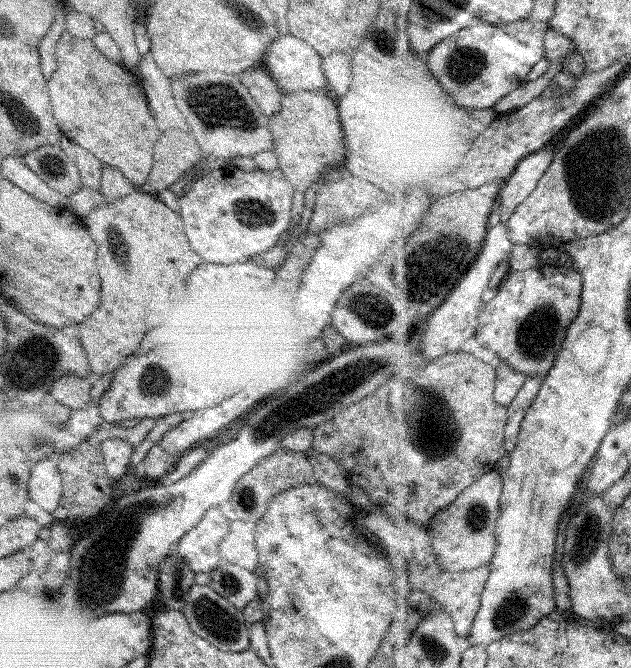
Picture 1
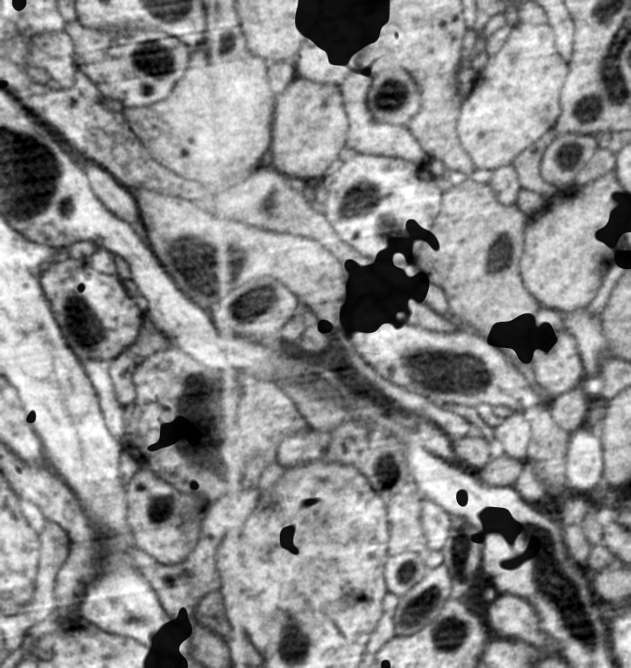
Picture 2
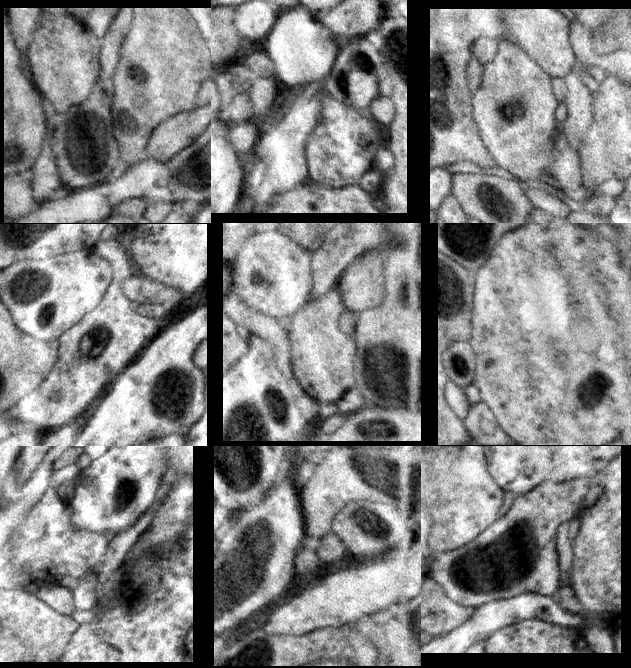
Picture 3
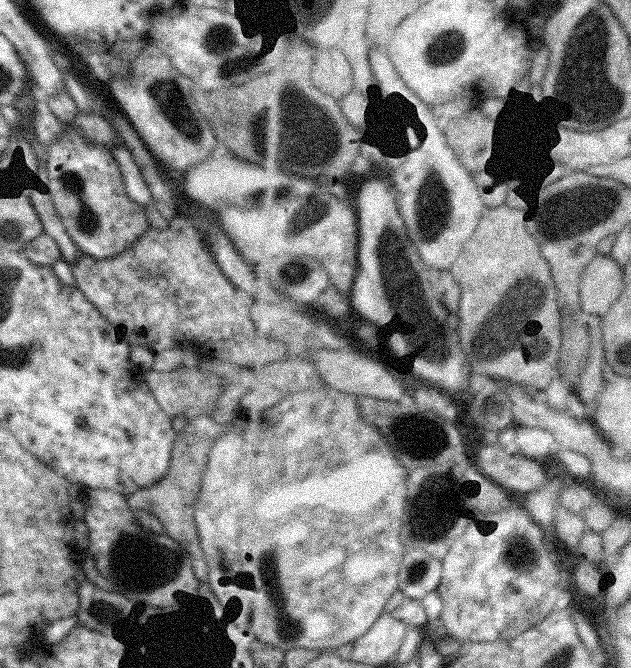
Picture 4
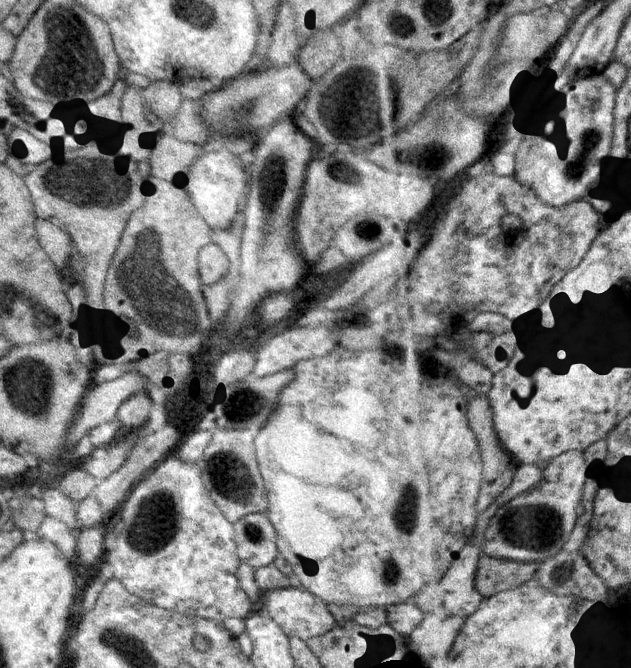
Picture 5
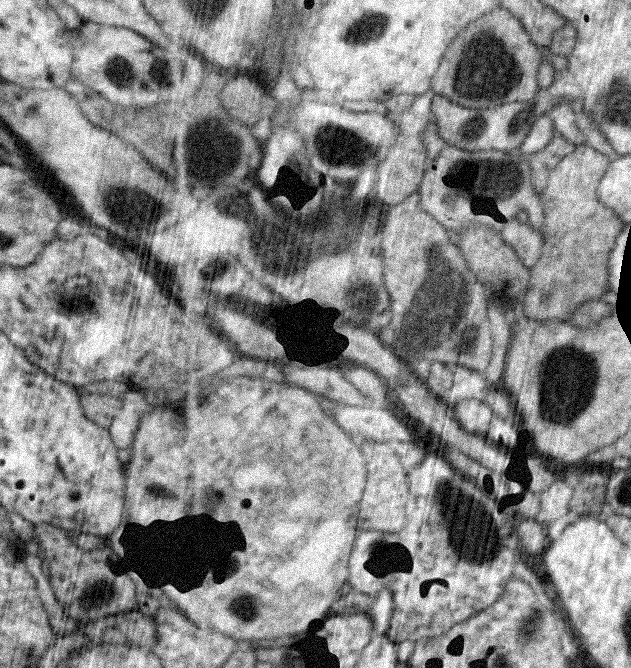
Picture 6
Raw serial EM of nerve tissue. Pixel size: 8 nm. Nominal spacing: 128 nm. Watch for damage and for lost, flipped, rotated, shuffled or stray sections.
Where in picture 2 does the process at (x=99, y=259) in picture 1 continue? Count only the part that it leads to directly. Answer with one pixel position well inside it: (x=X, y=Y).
(x=471, y=253)

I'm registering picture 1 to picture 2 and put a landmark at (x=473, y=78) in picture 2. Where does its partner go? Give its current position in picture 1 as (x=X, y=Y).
(x=142, y=94)

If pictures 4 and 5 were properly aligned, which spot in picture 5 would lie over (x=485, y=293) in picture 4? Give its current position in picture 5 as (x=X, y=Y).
(x=178, y=265)

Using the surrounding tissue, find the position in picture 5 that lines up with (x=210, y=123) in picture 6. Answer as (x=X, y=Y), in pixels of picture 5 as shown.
(x=351, y=81)

